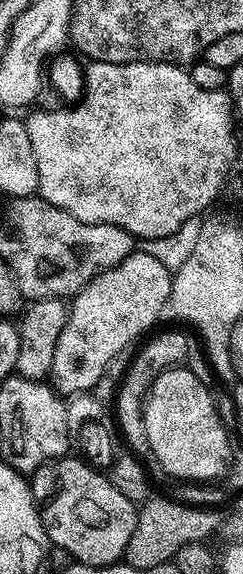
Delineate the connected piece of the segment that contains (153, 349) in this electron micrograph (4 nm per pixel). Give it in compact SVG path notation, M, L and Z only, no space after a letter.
M165 331L163 333L156 332L148 338L149 343L138 353L134 354L131 364L124 373L123 380L120 382L119 392L116 394L115 418L116 424L130 452L138 457L147 468L148 476L154 484L164 480L168 480L168 473L161 467L160 461L155 459L152 448L149 447L148 432L145 431L143 406L146 404L146 397L153 382L156 381L157 375L163 373L167 369L180 366L189 353L189 341L185 334L179 331Z

